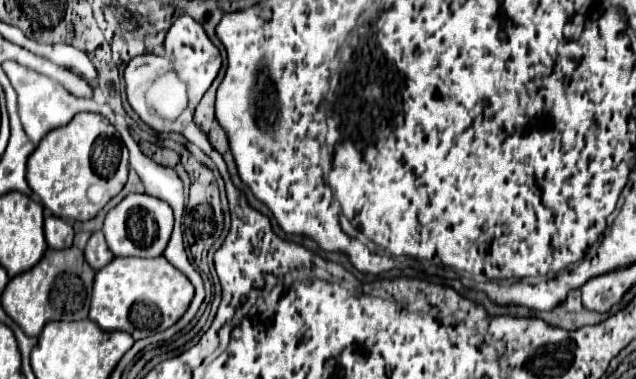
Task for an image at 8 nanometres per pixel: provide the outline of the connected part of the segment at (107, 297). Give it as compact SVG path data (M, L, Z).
M116 257L106 267L96 271L94 291L90 299L90 319L106 331L126 331L134 339L164 331L174 325L188 309L194 297L194 287L188 277L178 273L164 257Z

